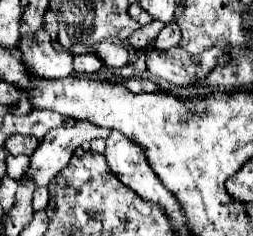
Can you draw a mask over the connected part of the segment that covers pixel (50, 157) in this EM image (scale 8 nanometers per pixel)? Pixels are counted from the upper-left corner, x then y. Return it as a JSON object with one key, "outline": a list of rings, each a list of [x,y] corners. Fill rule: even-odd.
{"outline":[[[75,120],[73,126],[53,128],[39,144],[37,152],[29,158],[29,168],[23,176],[33,176],[33,180],[37,180],[37,188],[47,186],[69,164],[75,148],[79,148],[85,140],[107,140],[109,132],[109,128],[97,128],[97,124],[89,124],[87,120]]]}

